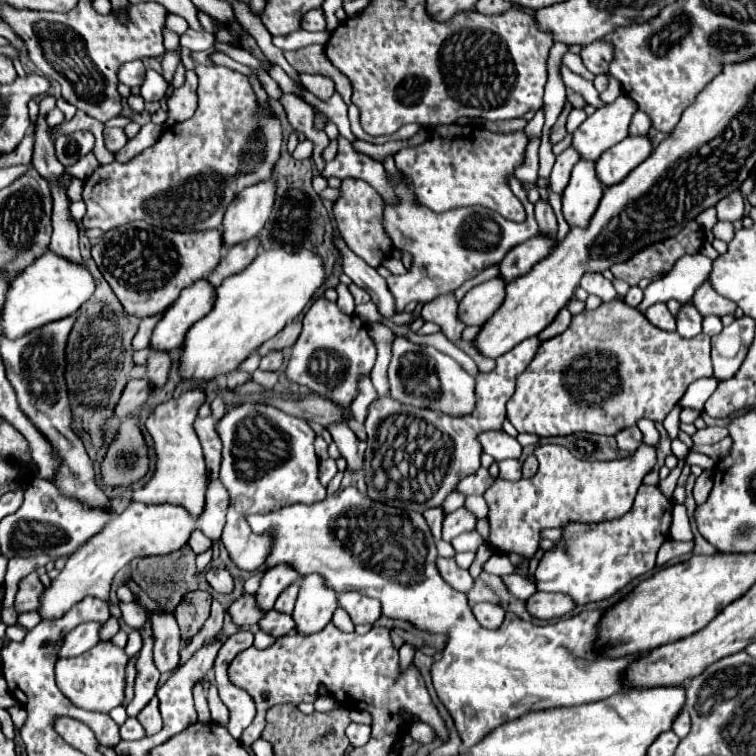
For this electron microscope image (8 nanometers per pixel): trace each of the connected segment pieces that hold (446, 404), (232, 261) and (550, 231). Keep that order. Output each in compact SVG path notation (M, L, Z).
M395 338L389 362L389 396L401 404L433 408L453 416L471 414L475 408L475 380L451 356L433 346L419 346L405 338Z
M251 238L249 242L241 242L237 246L229 246L223 250L223 258L219 262L219 266L209 274L209 282L217 288L221 286L221 282L227 278L227 276L233 276L241 270L245 270L257 256L259 252L259 242L257 238Z
M539 200L535 204L535 218L539 224L539 232L547 234L547 236L557 236L557 218L553 214L553 208L547 200Z

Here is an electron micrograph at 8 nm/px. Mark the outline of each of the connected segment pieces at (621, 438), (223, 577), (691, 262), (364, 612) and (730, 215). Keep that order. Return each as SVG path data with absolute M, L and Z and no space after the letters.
M629 426L629 428L625 428L625 430L621 430L617 436L617 444L619 444L619 448L621 450L627 450L627 452L635 452L637 448L639 448L639 444L641 444L641 430L637 428L637 426Z
M217 568L217 570L207 570L207 582L211 584L211 588L219 594L231 594L233 592L233 578L225 568Z
M703 254L683 256L665 278L651 282L643 290L645 298L639 306L639 310L643 312L651 304L667 302L671 298L679 300L681 304L689 302L693 298L693 292L707 280L707 276L711 272L711 264L713 264L713 260Z
M357 592L339 594L337 602L351 616L353 624L375 624L381 616L381 604L375 598Z
M739 192L729 194L727 198L723 198L721 202L717 202L717 220L727 220L727 222L737 222L743 216L745 210L745 202L743 196Z

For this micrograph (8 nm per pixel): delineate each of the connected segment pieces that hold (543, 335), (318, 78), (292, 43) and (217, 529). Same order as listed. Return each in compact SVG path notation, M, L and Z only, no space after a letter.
M563 308L557 316L555 316L555 320L545 328L545 330L541 330L537 336L539 336L539 340L541 342L545 342L545 340L549 340L549 338L553 338L553 336L557 336L557 334L561 334L567 326L569 326L569 322L571 322L572 314L569 314L569 310L567 308Z
M299 74L304 87L322 101L327 101L335 92L334 83L322 75Z
M303 30L303 32L293 32L287 36L277 36L277 38L273 38L273 44L285 52L285 50L299 50L309 44L325 44L327 40L329 40L329 34L325 34L325 32Z
M219 480L209 482L205 510L201 516L193 518L183 506L175 504L141 504L131 502L121 514L117 514L99 534L89 538L85 546L79 546L75 554L69 556L65 570L53 580L53 584L41 596L41 618L61 618L69 606L77 604L85 596L97 596L109 600L109 586L113 576L139 556L157 556L179 550L187 544L193 530L205 532L213 542L221 540L221 530L225 526L225 514L229 508L229 492Z

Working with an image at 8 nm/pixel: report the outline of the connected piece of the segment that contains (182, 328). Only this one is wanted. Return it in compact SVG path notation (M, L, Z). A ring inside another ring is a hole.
M205 280L193 282L193 286L185 288L177 302L163 312L161 322L153 330L151 348L153 350L175 350L183 346L183 338L187 330L209 310L213 310L215 288Z

